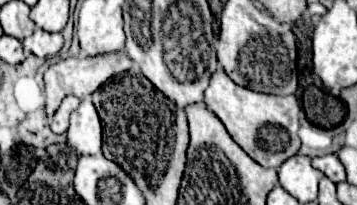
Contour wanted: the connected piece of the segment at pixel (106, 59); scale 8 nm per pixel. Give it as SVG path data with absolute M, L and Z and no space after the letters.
M124 50L122 52L110 52L110 54L98 54L98 56L72 56L72 58L60 60L58 64L50 66L44 74L48 116L54 114L54 110L60 106L64 96L76 94L78 98L86 98L86 96L94 94L108 78L112 78L114 74L126 72L130 66L132 66L132 60L128 58L128 54Z

